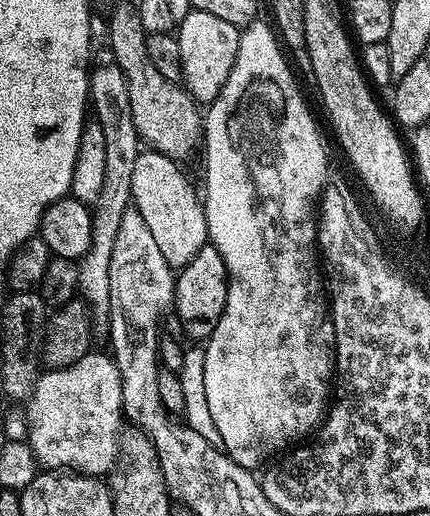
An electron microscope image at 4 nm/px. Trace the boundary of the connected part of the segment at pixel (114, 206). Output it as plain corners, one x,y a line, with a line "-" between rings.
113,62
96,64
88,72
90,77
88,104
92,109
93,119
98,120
100,130
104,130
104,184
100,186
100,194
92,206
91,244
88,246
87,252
77,261
77,295
86,305
92,317
93,335
106,338
110,335
108,270
112,262
112,246
116,246
116,230
120,230
120,218
124,216
126,209
132,204
130,198
132,170
136,167
140,141
136,122
132,122
132,98
128,98
128,82
124,70
119,64

